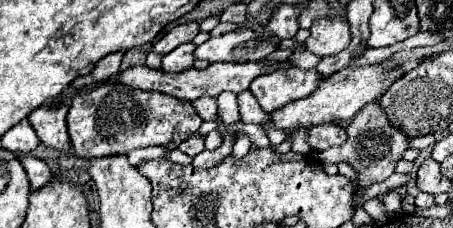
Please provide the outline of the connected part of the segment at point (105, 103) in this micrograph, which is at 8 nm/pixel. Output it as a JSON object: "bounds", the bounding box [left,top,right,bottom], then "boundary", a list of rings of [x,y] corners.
{"bounds":[66,84,202,160],"boundary":[[[102,84],[92,90],[82,90],[72,98],[66,122],[72,150],[82,158],[92,160],[112,154],[128,154],[134,148],[146,146],[162,146],[168,150],[178,148],[198,132],[202,118],[190,102],[174,96],[130,90],[124,84]]]}

